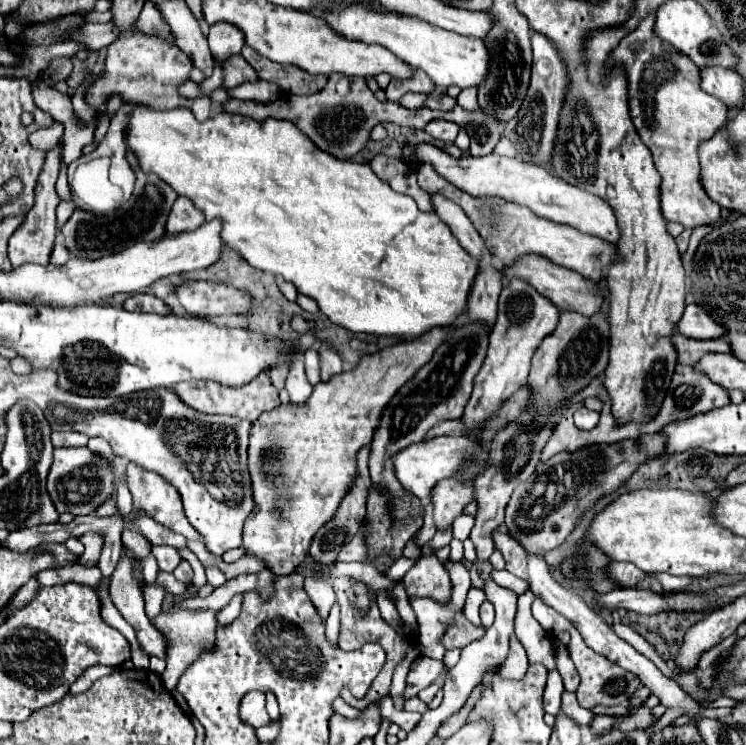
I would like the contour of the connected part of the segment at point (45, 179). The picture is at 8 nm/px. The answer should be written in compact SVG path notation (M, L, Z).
M62 141L58 143L56 149L46 153L46 163L44 169L38 177L38 185L36 185L36 203L30 209L30 213L26 213L24 223L12 233L10 241L8 241L8 253L10 253L10 261L12 267L18 267L22 263L38 263L38 265L48 265L50 259L50 251L54 247L54 237L56 237L56 207L60 203L60 197L56 195L54 183L58 177L58 163L62 157Z

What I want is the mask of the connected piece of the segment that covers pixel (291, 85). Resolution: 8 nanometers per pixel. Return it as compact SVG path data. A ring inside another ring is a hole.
M266 61L264 67L258 69L258 75L262 81L272 81L292 95L318 93L328 81L328 77L314 77L294 65L276 65L270 61Z

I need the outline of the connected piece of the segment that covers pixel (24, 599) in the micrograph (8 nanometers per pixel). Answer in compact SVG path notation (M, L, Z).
M30 579L30 581L28 581L28 583L14 595L14 599L10 601L6 615L10 615L12 611L16 611L16 607L22 607L22 605L30 603L30 599L36 595L36 591L38 591L38 583L36 583L34 579Z

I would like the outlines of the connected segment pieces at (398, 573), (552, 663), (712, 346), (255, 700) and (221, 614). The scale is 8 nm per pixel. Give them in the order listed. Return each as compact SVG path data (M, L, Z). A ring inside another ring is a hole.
M400 557L392 567L390 567L390 571L388 571L388 579L392 579L392 581L398 581L398 579L402 579L404 575L406 575L406 571L410 569L414 565L414 561L412 559L404 559L404 557Z
M526 591L518 595L518 613L516 613L516 637L528 653L530 663L540 663L548 671L556 669L556 655L554 655L554 637L542 629L542 625L534 619L530 607L534 601L534 593Z
M678 333L672 335L672 345L678 353L676 363L678 365L692 365L696 363L702 355L710 353L710 351L718 351L718 353L730 353L730 347L726 341L722 339L708 339L708 341L696 341L696 339L688 339L682 337Z
M258 691L246 693L240 703L240 717L252 727L262 727L270 723L270 717L264 709L264 693L258 693Z
M236 595L222 611L218 611L218 615L216 615L218 617L218 625L232 623L240 613L240 605L242 605L242 595Z

